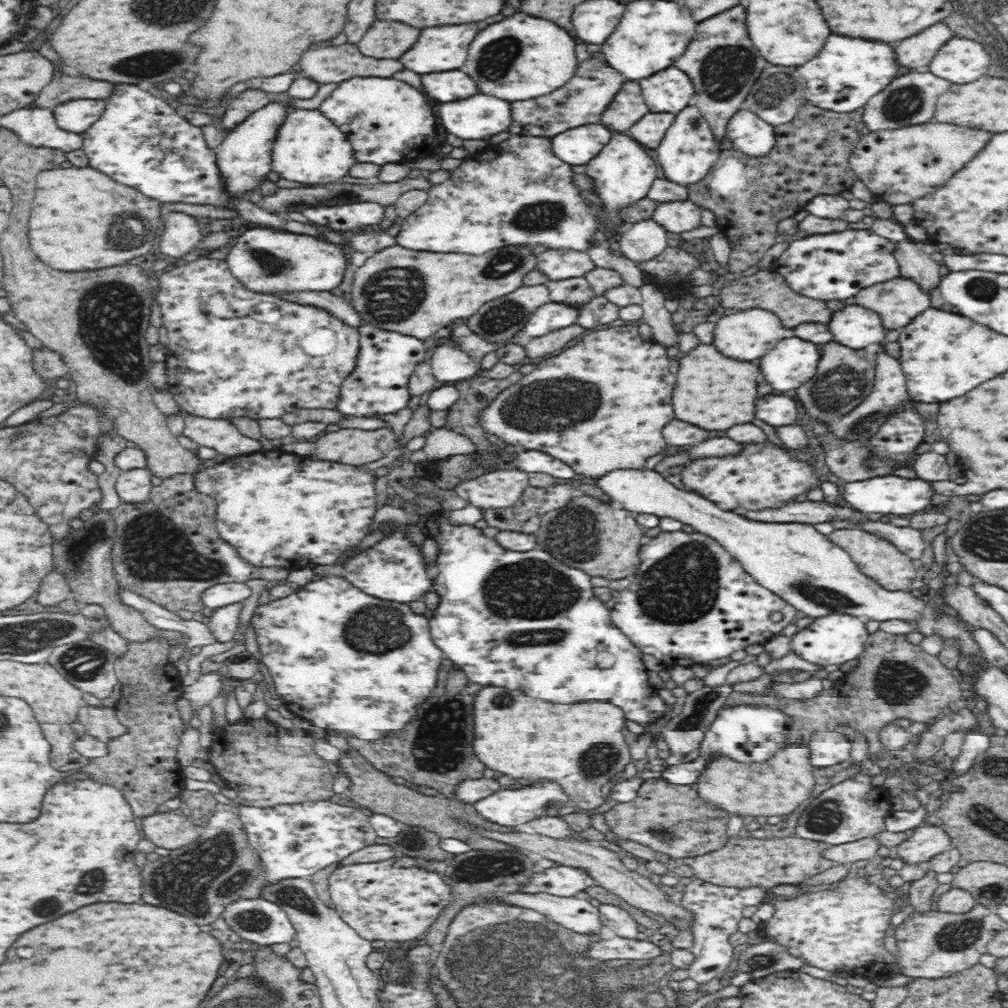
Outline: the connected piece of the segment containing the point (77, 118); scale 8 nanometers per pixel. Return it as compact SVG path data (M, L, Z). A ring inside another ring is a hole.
M71 99L52 108L56 125L66 132L82 134L100 117L105 109L105 100Z

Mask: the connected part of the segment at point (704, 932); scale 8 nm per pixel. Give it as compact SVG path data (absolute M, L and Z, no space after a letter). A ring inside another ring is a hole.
M695 877L694 880L683 886L683 892L676 897L681 908L693 913L695 920L691 925L691 933L694 937L694 945L691 952L695 960L687 969L689 977L696 980L698 984L704 984L712 978L721 978L726 968L733 967L734 948L728 942L730 934L738 931L739 922L743 918L742 909L749 906L759 906L766 903L772 894L764 889L756 888L728 888L728 886L717 886Z

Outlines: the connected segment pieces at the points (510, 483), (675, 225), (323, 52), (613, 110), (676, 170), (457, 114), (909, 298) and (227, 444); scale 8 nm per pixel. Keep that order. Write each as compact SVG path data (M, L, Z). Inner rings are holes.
M497 469L454 487L455 493L480 508L508 508L530 486L529 474L520 469Z
M690 199L658 203L653 219L664 227L671 236L677 237L700 225L701 208Z
M347 42L342 46L326 46L326 48L316 48L316 50L308 50L302 54L300 58L300 66L306 72L303 74L308 79L312 79L320 84L330 84L330 82L340 83L348 78L358 76L380 76L390 77L400 70L404 70L404 66L398 62L398 59L374 59L364 56L358 52L358 48L354 44Z
M626 81L601 114L601 124L613 132L628 130L637 120L649 113L638 82Z
M688 105L675 115L674 122L665 132L660 146L654 150L653 155L656 157L656 162L660 164L666 179L686 187L701 181L709 173L719 152L718 140L713 136L708 121L699 108Z
M476 94L456 104L440 104L440 118L448 133L463 140L488 139L512 123L511 103L494 96Z
M896 276L884 283L872 284L866 290L856 296L856 304L878 312L888 330L904 328L931 307L929 293L911 278Z
M185 414L185 420L184 436L188 436L198 446L217 450L227 458L262 451L262 444L258 440L252 440L240 433L237 427L226 419L205 419Z

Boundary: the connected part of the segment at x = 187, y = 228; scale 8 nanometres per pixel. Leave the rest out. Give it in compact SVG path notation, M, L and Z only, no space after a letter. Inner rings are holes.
M166 210L164 212L164 232L160 236L162 255L180 258L188 254L202 238L197 218L184 212Z

